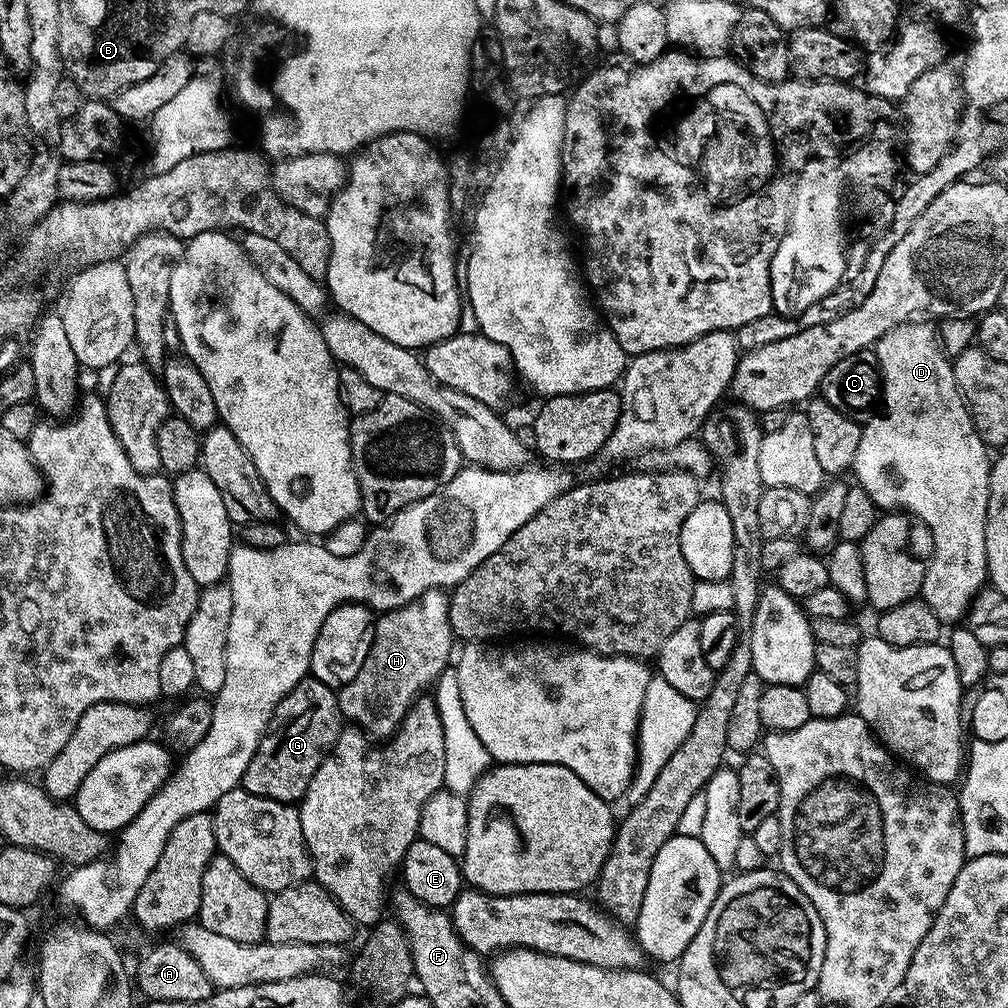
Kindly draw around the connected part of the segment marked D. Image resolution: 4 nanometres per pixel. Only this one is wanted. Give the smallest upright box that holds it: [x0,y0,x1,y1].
[851,322,990,606]

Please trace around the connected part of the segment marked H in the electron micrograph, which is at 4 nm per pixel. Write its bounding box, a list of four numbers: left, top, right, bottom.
[338,590,454,738]

